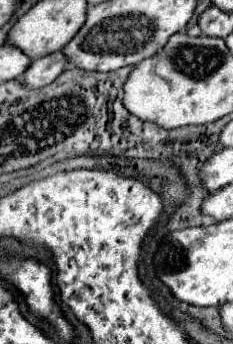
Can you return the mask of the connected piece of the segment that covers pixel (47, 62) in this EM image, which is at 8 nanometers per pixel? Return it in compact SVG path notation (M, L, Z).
M58 50L58 52L52 52L48 56L36 58L28 66L28 70L20 76L20 80L28 88L42 88L42 86L50 84L56 76L60 76L66 68L68 68L68 58L64 58L62 50Z

